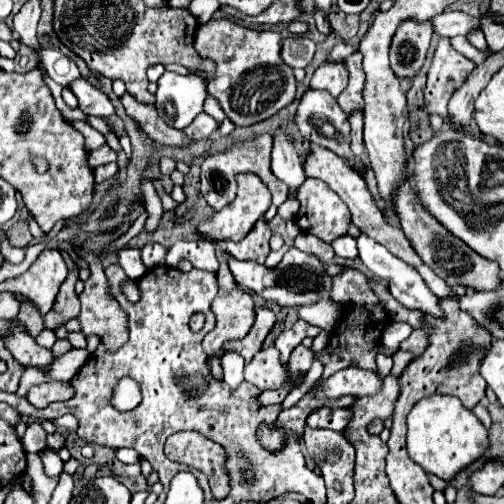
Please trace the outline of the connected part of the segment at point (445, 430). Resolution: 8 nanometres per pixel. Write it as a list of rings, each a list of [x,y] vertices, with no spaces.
[[[432,395],[414,405],[408,415],[408,455],[426,473],[432,473],[444,481],[452,481],[460,471],[480,461],[490,449],[488,431],[480,419],[464,409],[456,397]]]

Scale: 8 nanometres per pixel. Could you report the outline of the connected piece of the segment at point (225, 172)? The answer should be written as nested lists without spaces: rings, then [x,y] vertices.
[[[264,133],[256,139],[246,139],[246,141],[236,141],[232,143],[230,149],[222,153],[214,153],[204,159],[202,171],[200,171],[200,181],[202,181],[202,193],[204,199],[212,209],[222,209],[230,205],[236,197],[234,193],[234,177],[241,173],[254,173],[262,181],[266,181],[266,187],[272,193],[272,205],[282,205],[282,201],[288,197],[288,185],[284,185],[280,179],[276,179],[270,171],[270,145],[272,145],[272,135]]]

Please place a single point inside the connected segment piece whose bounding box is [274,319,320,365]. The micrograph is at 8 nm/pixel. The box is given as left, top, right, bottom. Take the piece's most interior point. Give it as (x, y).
(287, 340)

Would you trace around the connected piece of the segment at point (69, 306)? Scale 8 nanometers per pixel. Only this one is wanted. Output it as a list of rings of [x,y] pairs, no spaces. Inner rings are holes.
[[[78,267],[68,275],[68,279],[62,283],[58,299],[48,315],[44,315],[44,329],[56,331],[60,325],[66,325],[70,319],[78,317],[80,313],[80,301],[74,293],[74,285],[78,281]]]

